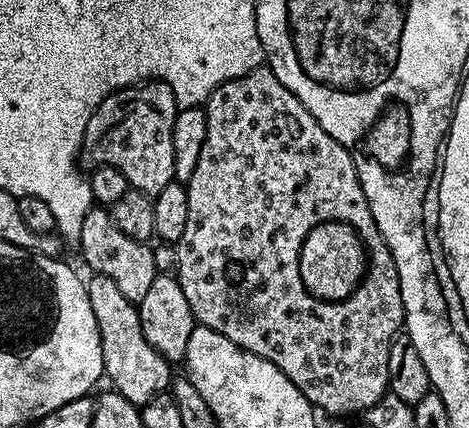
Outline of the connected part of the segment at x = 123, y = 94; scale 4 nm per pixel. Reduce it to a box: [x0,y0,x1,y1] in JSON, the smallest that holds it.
[81,80,179,196]

